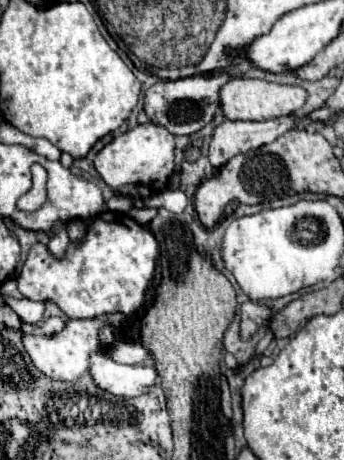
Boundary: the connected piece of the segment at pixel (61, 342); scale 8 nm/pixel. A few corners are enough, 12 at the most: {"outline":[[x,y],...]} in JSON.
{"outline":[[68,320],[50,336],[22,338],[34,366],[72,382],[100,350],[104,322]]}

